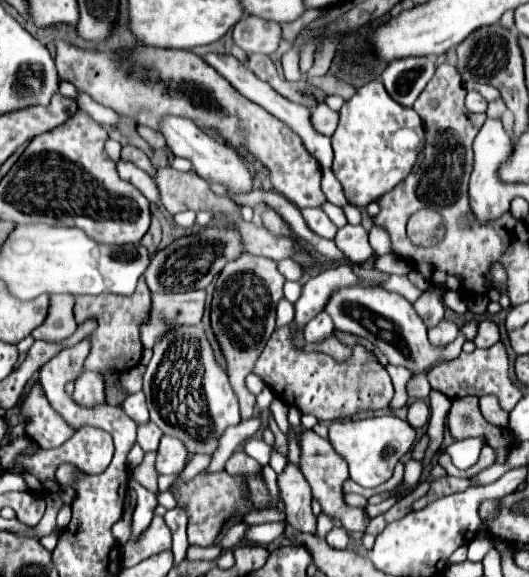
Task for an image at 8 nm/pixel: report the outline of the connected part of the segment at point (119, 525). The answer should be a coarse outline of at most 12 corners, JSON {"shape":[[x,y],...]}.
{"shape":[[131,516],[115,522],[113,536],[127,542],[131,536]]}

